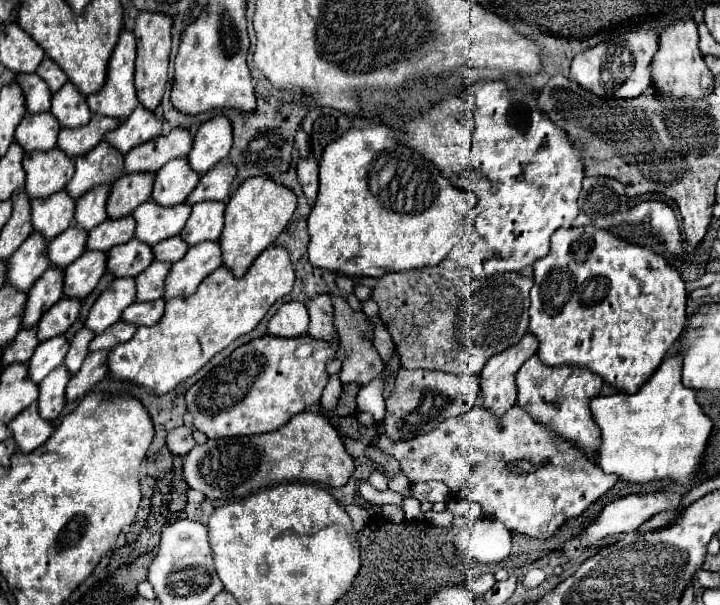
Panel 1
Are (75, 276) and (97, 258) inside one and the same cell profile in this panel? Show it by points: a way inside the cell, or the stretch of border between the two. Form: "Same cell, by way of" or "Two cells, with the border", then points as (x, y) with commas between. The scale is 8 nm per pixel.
Same cell, by way of (76, 266)

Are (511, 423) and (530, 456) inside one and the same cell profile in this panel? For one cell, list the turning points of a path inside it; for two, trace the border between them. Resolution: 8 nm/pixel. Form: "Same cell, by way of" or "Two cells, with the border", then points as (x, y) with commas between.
Same cell, by way of (516, 454)

